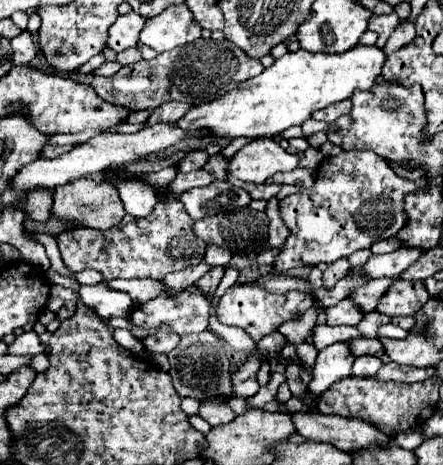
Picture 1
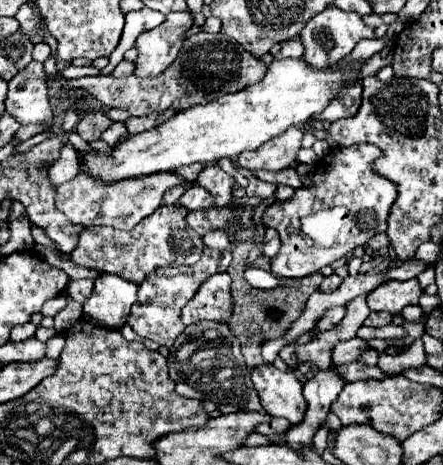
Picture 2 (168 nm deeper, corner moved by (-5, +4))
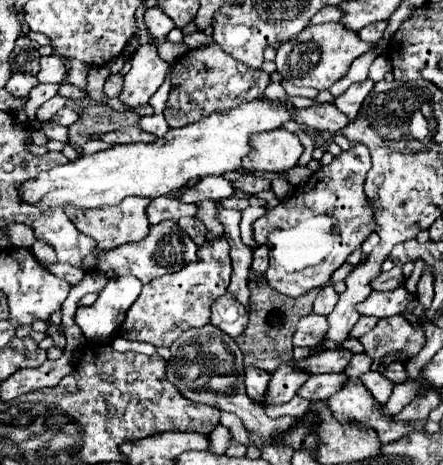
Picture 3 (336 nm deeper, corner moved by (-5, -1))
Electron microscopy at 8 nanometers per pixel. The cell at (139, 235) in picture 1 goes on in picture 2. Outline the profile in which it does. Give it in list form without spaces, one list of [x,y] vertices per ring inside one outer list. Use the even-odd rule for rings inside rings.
[[[170,205],[158,207],[154,215],[148,215],[130,231],[120,231],[114,227],[84,227],[78,239],[78,247],[70,253],[70,261],[82,267],[92,267],[100,273],[114,273],[132,283],[142,283],[142,279],[158,269],[172,265],[194,265],[202,251],[206,249],[202,237],[196,231],[190,231],[186,223],[186,207]]]

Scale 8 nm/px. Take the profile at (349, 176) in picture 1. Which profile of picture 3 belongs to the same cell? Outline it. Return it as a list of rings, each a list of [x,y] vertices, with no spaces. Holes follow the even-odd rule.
[[[358,144],[336,156],[332,164],[318,168],[306,186],[296,188],[288,200],[282,200],[254,222],[254,240],[270,250],[270,266],[264,278],[276,292],[298,298],[312,288],[322,288],[332,272],[376,230],[372,208],[364,194],[368,168],[368,148]]]

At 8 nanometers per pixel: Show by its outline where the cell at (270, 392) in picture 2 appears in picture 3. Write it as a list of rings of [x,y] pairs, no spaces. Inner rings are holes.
[[[246,368],[244,370],[244,386],[246,386],[246,394],[254,400],[262,400],[266,396],[268,390],[268,382],[270,382],[270,374],[262,372],[258,368]]]

